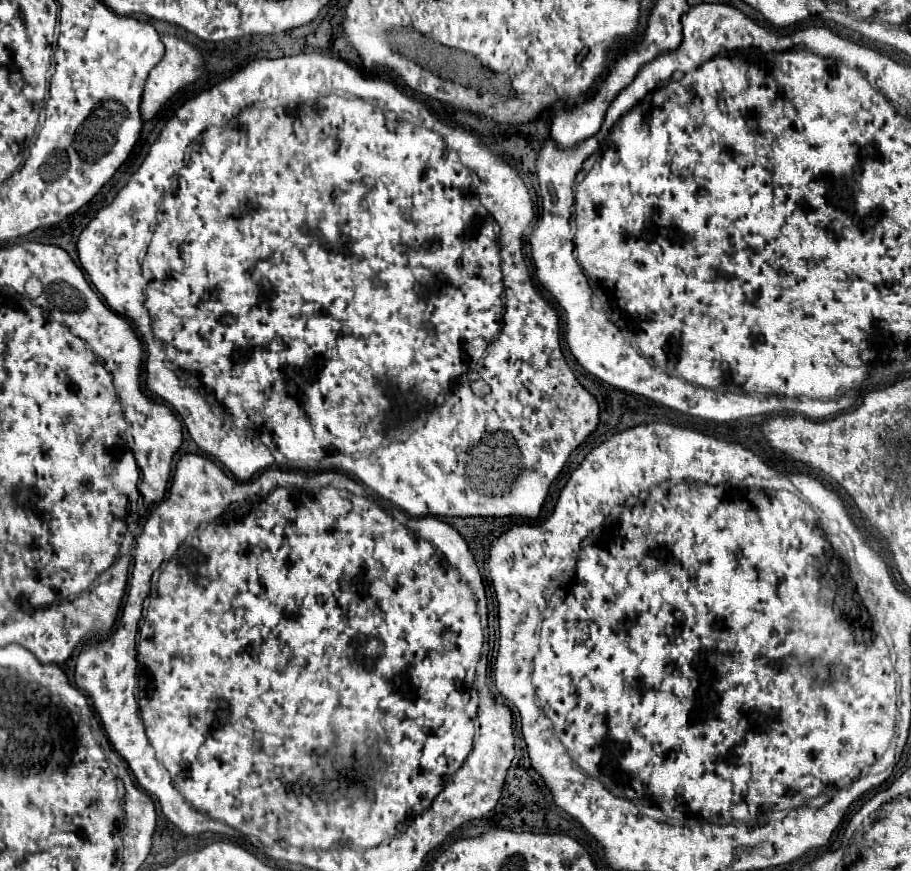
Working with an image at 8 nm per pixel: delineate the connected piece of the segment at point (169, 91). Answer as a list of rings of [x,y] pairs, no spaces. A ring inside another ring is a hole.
[[[163,36],[161,42],[165,44],[165,56],[163,60],[151,70],[145,92],[143,92],[143,102],[141,102],[141,112],[143,112],[143,120],[151,120],[159,108],[183,86],[191,84],[193,80],[197,80],[201,76],[201,54],[187,42],[175,38],[175,36]]]

